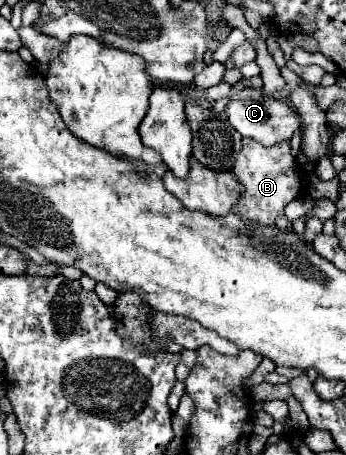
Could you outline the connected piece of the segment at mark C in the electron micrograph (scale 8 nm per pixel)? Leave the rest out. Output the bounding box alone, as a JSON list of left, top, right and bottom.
[225,86,301,146]

